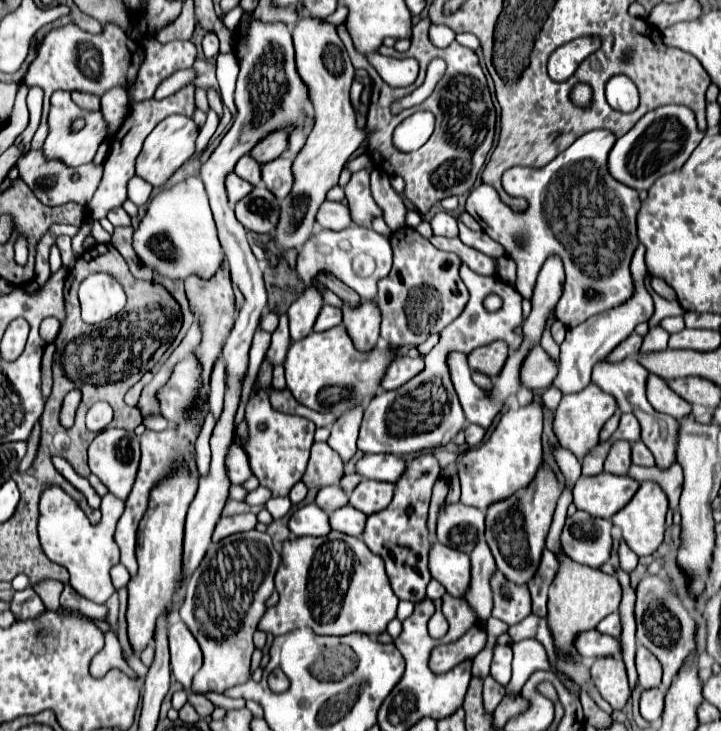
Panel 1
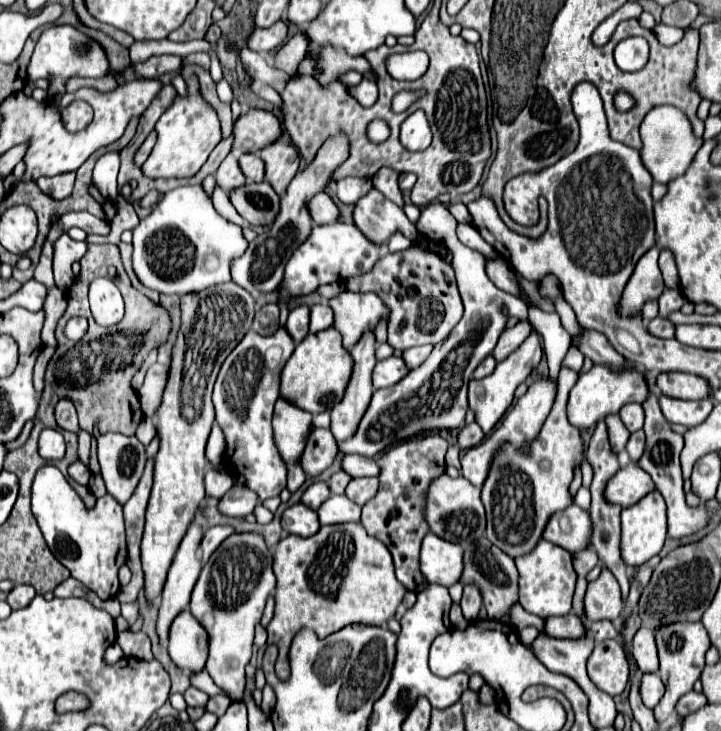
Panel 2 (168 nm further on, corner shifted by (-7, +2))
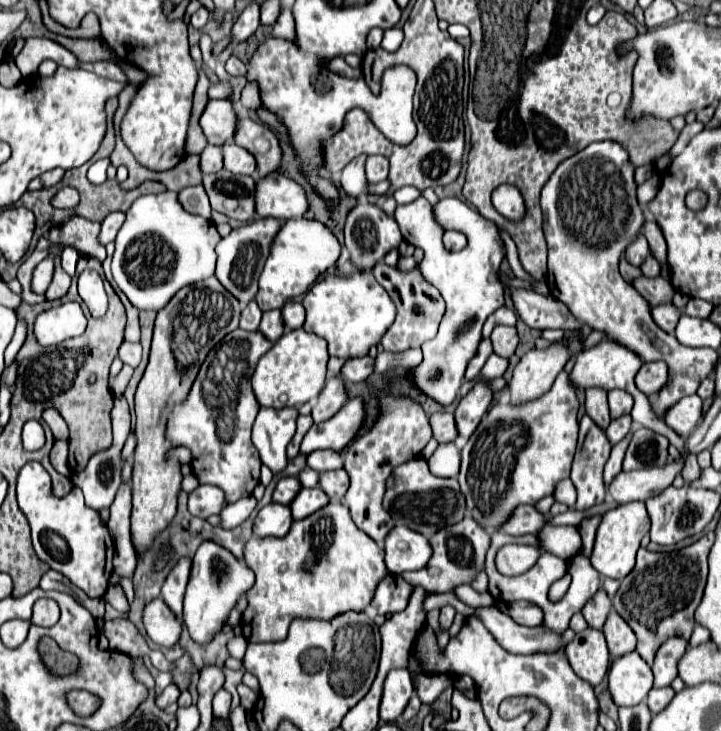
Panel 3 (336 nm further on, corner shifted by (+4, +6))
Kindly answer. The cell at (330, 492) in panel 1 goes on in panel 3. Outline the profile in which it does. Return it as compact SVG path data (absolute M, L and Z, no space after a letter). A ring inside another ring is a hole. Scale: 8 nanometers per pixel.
M282 478L278 484L276 484L276 490L274 490L274 502L278 502L278 504L290 504L294 498L296 498L296 494L302 490L302 484L300 484L300 480L298 478Z

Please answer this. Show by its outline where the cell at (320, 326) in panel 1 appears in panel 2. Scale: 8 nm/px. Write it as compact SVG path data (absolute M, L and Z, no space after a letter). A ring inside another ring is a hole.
M327 304L311 306L309 332L321 332L321 330L325 330L329 326L333 326L333 310Z

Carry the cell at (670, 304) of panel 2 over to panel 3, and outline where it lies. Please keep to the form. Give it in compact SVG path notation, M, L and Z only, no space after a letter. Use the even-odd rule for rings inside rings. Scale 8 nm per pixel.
M648 256L646 258L646 262L642 264L642 274L646 276L646 278L656 278L656 276L660 276L660 266L658 266L658 262L652 258L652 256Z

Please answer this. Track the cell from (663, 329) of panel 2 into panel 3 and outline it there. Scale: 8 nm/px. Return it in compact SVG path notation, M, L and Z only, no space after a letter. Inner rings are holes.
M656 306L652 308L652 318L664 332L674 334L676 322L680 318L680 310L676 306Z

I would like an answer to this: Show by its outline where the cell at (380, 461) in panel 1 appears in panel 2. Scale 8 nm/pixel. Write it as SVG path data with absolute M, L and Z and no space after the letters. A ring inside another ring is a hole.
M345 454L341 468L351 476L351 478L361 478L361 476L377 476L379 468L373 458L365 458L359 454Z

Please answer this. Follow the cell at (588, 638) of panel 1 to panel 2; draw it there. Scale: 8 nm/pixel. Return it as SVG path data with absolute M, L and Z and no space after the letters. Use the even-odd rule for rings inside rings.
M575 614L549 616L549 618L545 618L543 632L547 636L553 636L553 638L581 638L583 626L581 626L581 620Z

